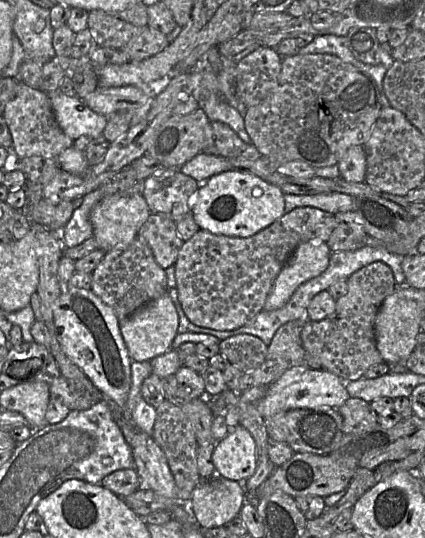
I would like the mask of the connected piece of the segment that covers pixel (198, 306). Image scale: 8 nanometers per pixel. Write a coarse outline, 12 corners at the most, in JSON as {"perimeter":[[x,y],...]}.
{"perimeter":[[298,207],[246,238],[198,230],[175,264],[196,326],[246,325],[334,214]]}

